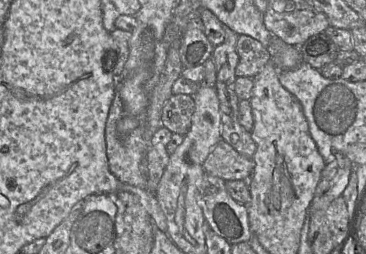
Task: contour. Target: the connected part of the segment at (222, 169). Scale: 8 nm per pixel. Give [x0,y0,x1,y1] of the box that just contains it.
[203,139,254,181]

